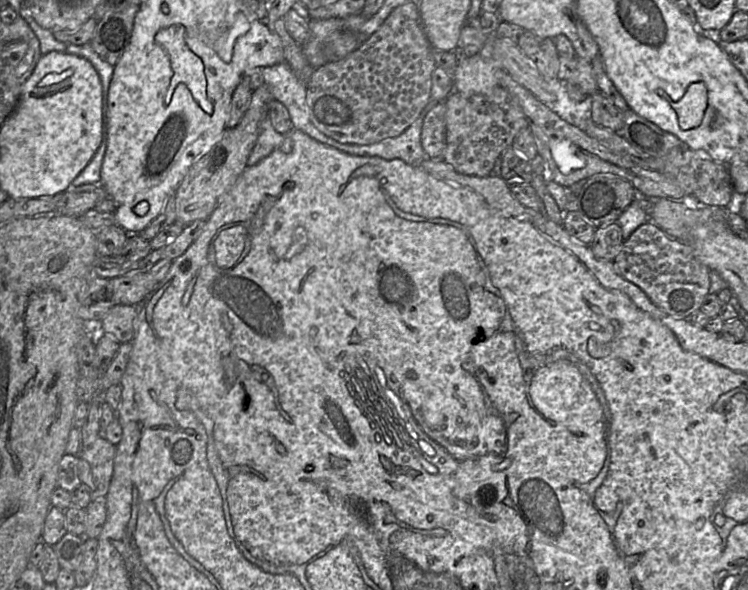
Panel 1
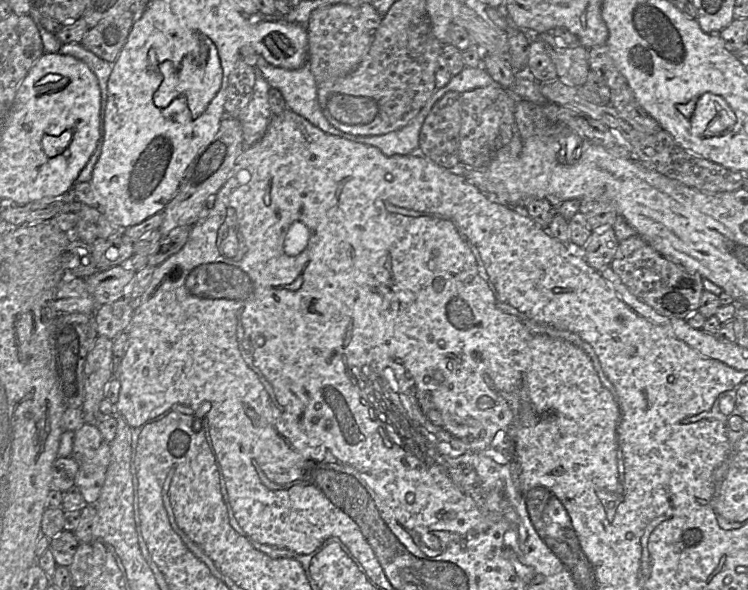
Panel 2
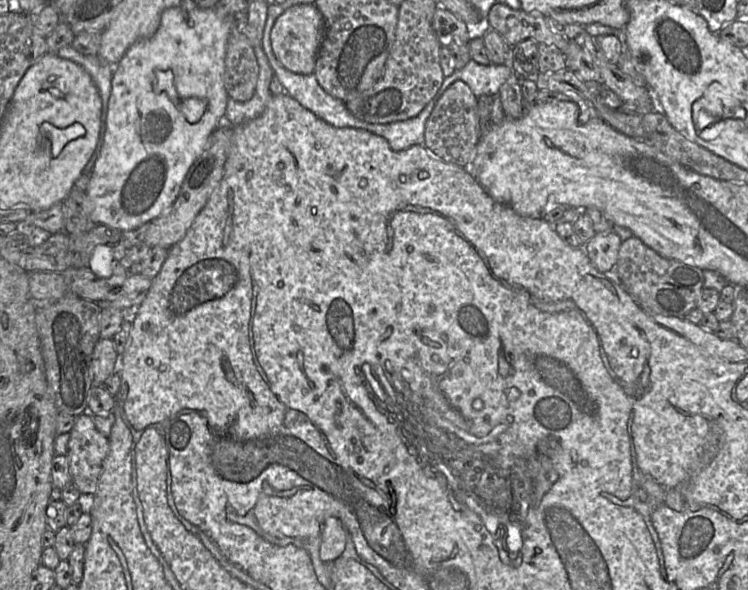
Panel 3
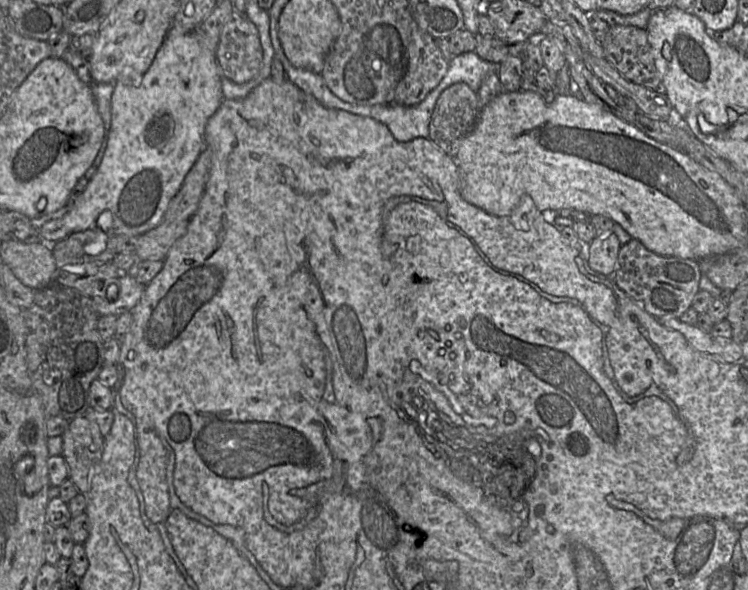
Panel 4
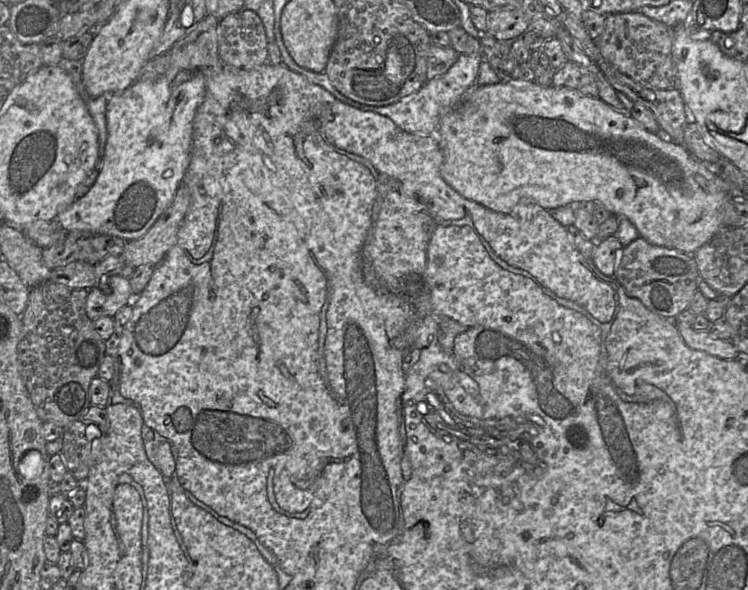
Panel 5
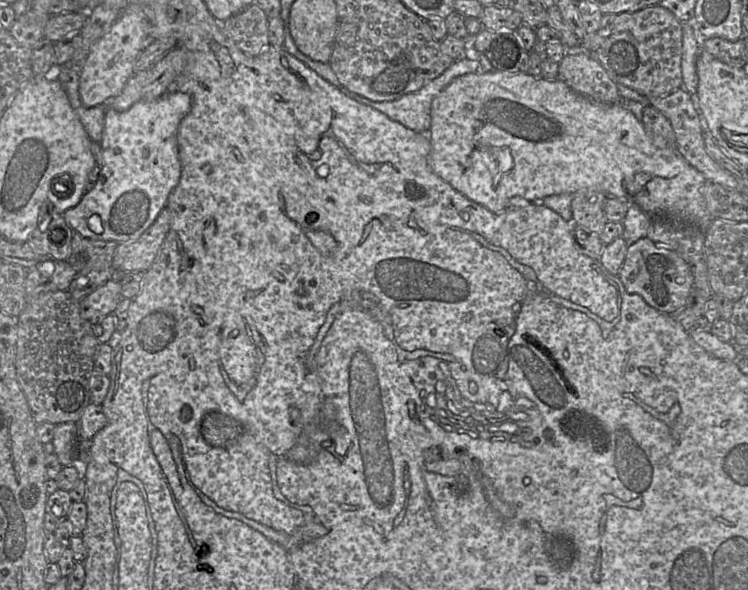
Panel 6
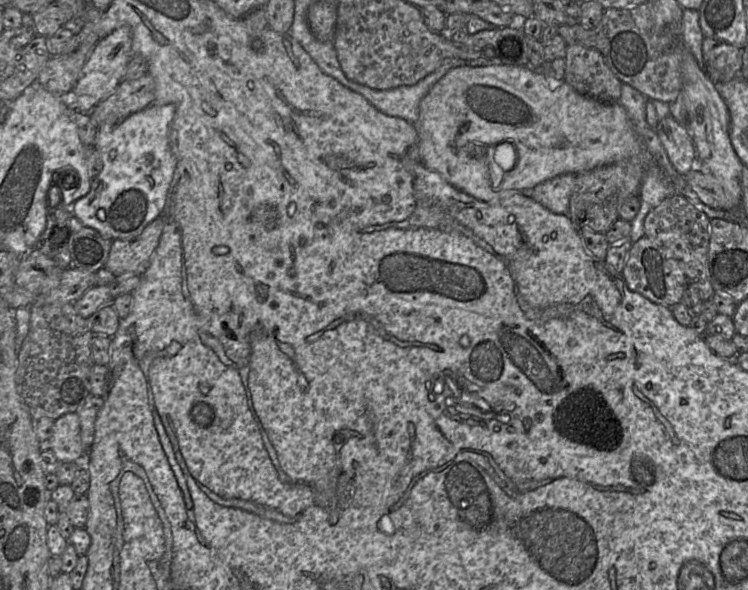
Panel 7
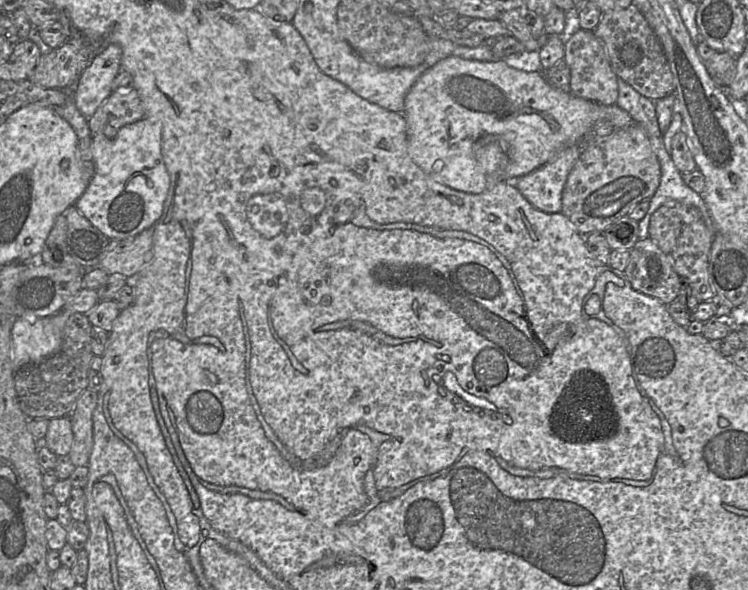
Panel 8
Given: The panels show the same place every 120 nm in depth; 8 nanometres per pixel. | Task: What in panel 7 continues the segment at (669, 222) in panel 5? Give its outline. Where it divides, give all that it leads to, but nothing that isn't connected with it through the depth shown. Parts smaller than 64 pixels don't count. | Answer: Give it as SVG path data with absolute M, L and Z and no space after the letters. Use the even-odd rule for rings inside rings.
M488 65L480 67L462 66L449 70L438 82L436 82L419 105L419 117L414 124L418 132L418 147L422 164L429 170L436 171L446 182L457 190L466 193L473 198L490 202L499 198L499 193L504 191L529 192L536 185L555 176L572 173L579 174L600 166L642 158L648 165L650 155L644 149L636 135L634 124L626 109L620 103L604 103L594 98L577 92L566 81L552 79L544 75L540 70L535 71L526 66Z

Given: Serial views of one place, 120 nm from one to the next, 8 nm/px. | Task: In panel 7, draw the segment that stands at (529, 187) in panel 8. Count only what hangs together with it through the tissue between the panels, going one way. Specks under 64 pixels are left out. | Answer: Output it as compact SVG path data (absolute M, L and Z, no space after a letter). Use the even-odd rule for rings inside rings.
M564 173L548 179L529 192L522 192L553 213L569 214L569 202L572 195L576 174Z

